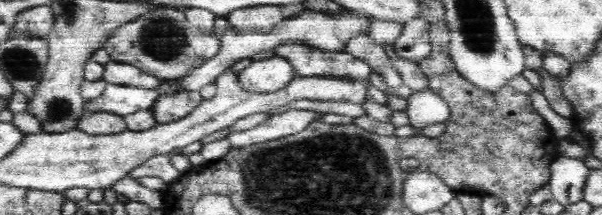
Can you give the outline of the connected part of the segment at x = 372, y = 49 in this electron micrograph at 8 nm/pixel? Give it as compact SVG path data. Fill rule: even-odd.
M365 33L358 34L356 37L348 39L348 43L344 45L343 51L358 59L362 59L372 69L379 71L388 87L396 89L403 84L402 76L392 66L392 62L390 62L390 58L388 58L384 48L376 45L370 35Z

